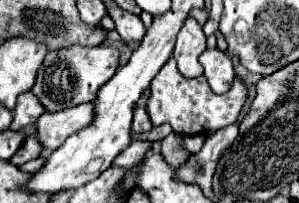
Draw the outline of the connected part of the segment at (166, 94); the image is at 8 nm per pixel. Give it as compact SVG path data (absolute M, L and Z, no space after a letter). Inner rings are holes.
M170 58L162 66L162 70L154 76L150 90L152 92L150 92L146 110L148 110L152 124L160 126L160 124L168 122L174 128L174 132L186 134L186 136L202 134L208 132L208 130L218 130L218 128L234 124L236 118L238 118L238 112L242 110L244 100L246 100L246 86L240 78L234 80L232 88L226 94L214 94L204 76L198 76L198 78L192 78L192 80L184 78L180 74L174 58Z

